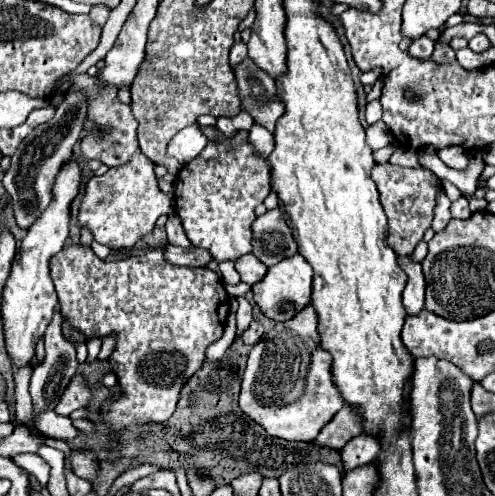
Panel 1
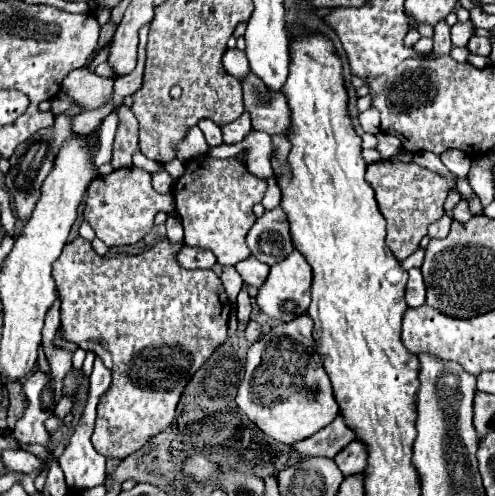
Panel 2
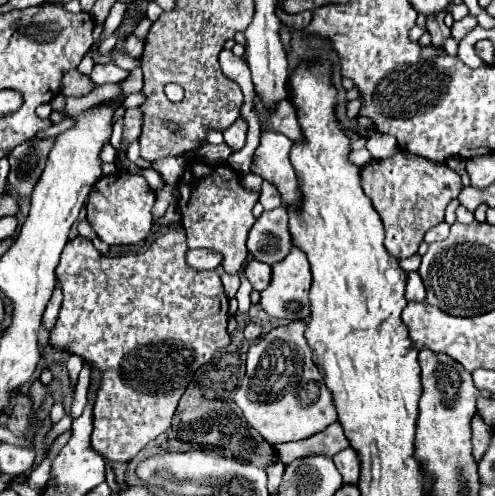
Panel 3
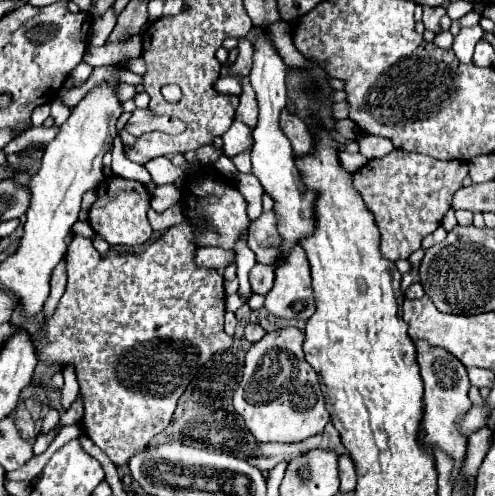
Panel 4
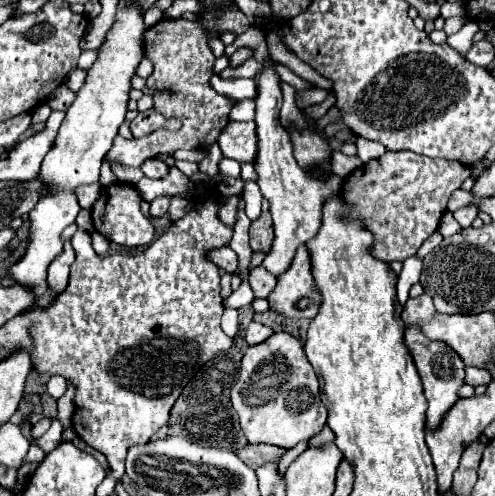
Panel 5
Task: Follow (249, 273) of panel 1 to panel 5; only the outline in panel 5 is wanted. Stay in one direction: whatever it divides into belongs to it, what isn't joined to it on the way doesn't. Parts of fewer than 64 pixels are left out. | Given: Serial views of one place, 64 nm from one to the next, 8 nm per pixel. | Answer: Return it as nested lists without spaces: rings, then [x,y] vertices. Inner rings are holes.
[[[258,266],[250,272],[250,286],[252,286],[254,298],[268,298],[270,292],[274,290],[276,282],[278,280],[270,272],[264,272],[262,266]]]

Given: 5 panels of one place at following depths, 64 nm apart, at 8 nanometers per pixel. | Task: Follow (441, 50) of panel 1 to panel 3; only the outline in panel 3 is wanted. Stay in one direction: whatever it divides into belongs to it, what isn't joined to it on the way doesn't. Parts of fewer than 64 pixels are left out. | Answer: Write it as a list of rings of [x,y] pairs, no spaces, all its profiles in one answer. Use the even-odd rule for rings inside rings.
[[[442,10],[442,12],[438,12],[438,14],[426,18],[426,30],[430,32],[432,44],[434,44],[436,48],[440,48],[442,42],[450,36],[450,28],[446,28],[444,16],[446,16],[446,10]]]

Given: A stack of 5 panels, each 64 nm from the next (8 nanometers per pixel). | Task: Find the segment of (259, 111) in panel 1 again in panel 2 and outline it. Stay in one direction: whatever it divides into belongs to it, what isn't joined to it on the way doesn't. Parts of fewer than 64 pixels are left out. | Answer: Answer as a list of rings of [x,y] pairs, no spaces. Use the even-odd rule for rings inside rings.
[[[252,74],[244,78],[242,88],[246,110],[252,116],[252,128],[270,136],[286,134],[290,128],[290,108],[284,94],[272,96],[272,92],[268,92],[268,88],[264,88]]]

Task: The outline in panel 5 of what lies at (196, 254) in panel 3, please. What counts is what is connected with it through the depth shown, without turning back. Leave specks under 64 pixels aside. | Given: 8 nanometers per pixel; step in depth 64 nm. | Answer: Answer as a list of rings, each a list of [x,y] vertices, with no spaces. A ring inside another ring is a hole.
[[[224,246],[224,248],[218,248],[218,250],[212,250],[212,254],[208,256],[218,268],[222,268],[222,270],[226,270],[226,272],[236,272],[236,268],[238,268],[238,254],[232,250],[232,248],[228,248],[228,246]]]

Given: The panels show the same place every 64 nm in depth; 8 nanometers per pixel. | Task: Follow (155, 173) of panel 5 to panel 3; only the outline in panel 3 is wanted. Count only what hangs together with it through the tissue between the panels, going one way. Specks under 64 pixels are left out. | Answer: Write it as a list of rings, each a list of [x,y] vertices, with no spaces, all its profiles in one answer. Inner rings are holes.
[[[176,158],[154,160],[154,162],[150,164],[150,168],[156,170],[166,184],[178,184],[178,180],[180,180],[180,176],[182,176],[182,170],[184,170],[184,168],[178,164]]]

